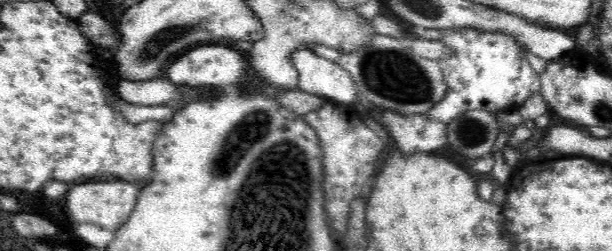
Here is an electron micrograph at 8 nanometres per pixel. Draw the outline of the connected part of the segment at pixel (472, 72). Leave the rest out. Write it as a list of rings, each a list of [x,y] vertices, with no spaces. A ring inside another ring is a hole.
[[[474,28],[443,29],[443,45],[455,51],[453,56],[437,60],[447,90],[443,100],[431,106],[425,115],[438,123],[451,122],[467,110],[519,110],[531,96],[540,95],[540,75],[526,58],[520,56],[523,47],[512,36],[502,32],[485,32]]]

